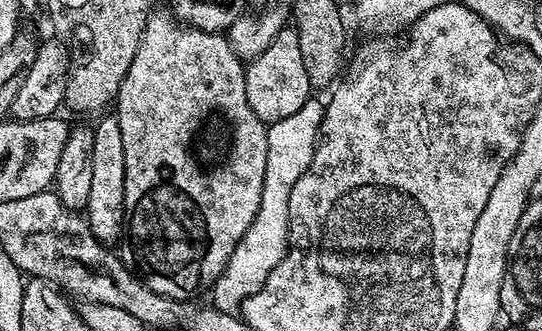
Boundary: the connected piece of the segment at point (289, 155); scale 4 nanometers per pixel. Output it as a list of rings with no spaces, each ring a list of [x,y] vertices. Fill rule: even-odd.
[[[313,101],[306,102],[296,116],[288,116],[288,120],[276,120],[267,125],[268,168],[264,168],[264,192],[260,208],[248,232],[244,232],[240,244],[236,244],[230,263],[226,265],[222,275],[214,281],[212,305],[216,310],[223,310],[225,314],[241,311],[244,300],[260,292],[272,268],[276,268],[276,264],[284,260],[290,241],[288,196],[296,180],[300,180],[300,176],[304,176],[304,172],[309,168],[322,129],[323,111],[319,107],[317,110],[314,105]]]

